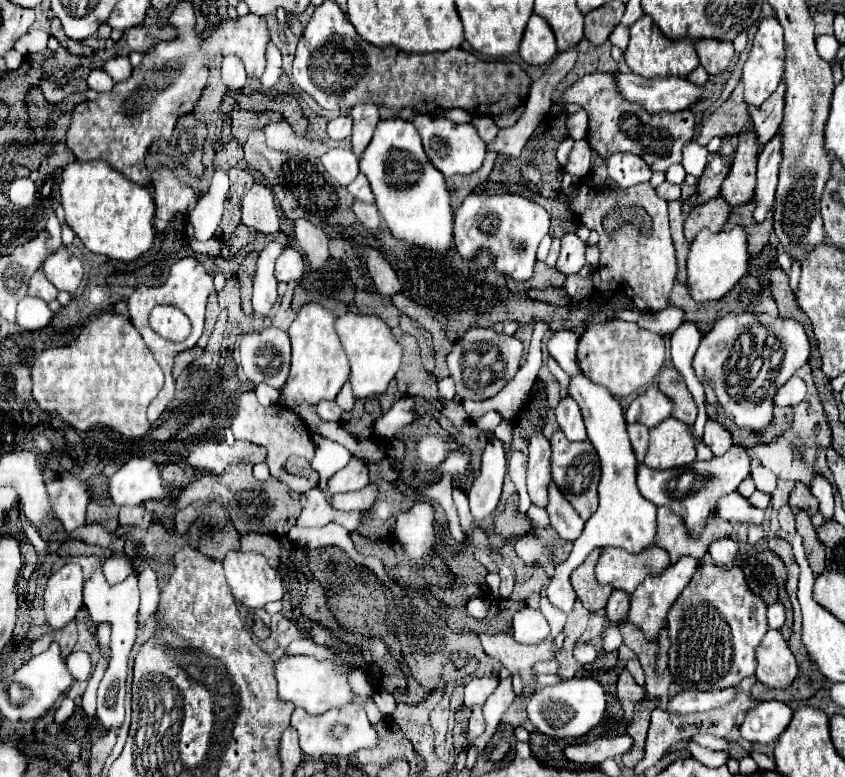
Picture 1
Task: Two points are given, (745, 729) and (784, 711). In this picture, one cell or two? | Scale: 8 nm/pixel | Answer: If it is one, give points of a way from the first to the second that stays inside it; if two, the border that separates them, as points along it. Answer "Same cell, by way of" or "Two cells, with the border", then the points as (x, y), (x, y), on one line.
Same cell, by way of (748, 732), (759, 734)

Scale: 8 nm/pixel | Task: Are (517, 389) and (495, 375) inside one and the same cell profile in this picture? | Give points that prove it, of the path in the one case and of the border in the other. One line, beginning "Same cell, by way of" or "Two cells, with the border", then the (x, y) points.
Two cells, with the border (461, 402), (493, 398), (500, 390), (504, 389), (504, 386), (508, 385), (508, 382), (512, 381), (522, 362)

